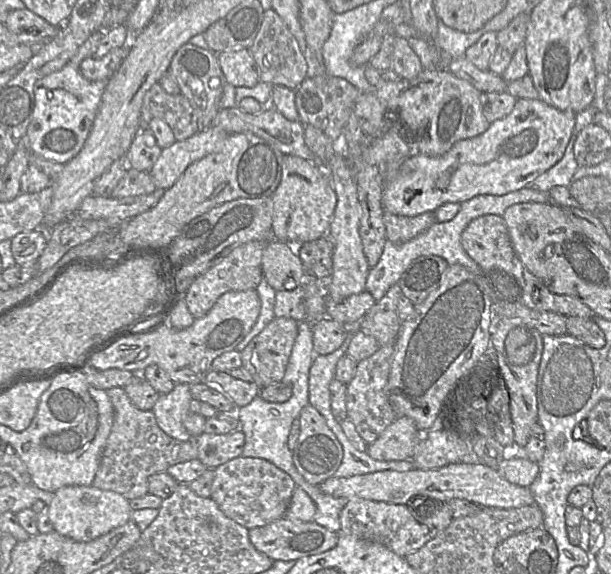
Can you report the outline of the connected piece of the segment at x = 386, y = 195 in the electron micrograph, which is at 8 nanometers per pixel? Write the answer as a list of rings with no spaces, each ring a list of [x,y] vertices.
[[[519,98],[510,114],[491,122],[482,134],[457,141],[449,151],[440,156],[419,153],[411,155],[402,161],[396,171],[390,171],[385,178],[382,175],[383,208],[398,216],[413,217],[435,211],[446,203],[462,203],[478,195],[505,195],[533,186],[539,175],[563,157],[575,121],[576,113],[571,110],[557,109],[539,98]]]

